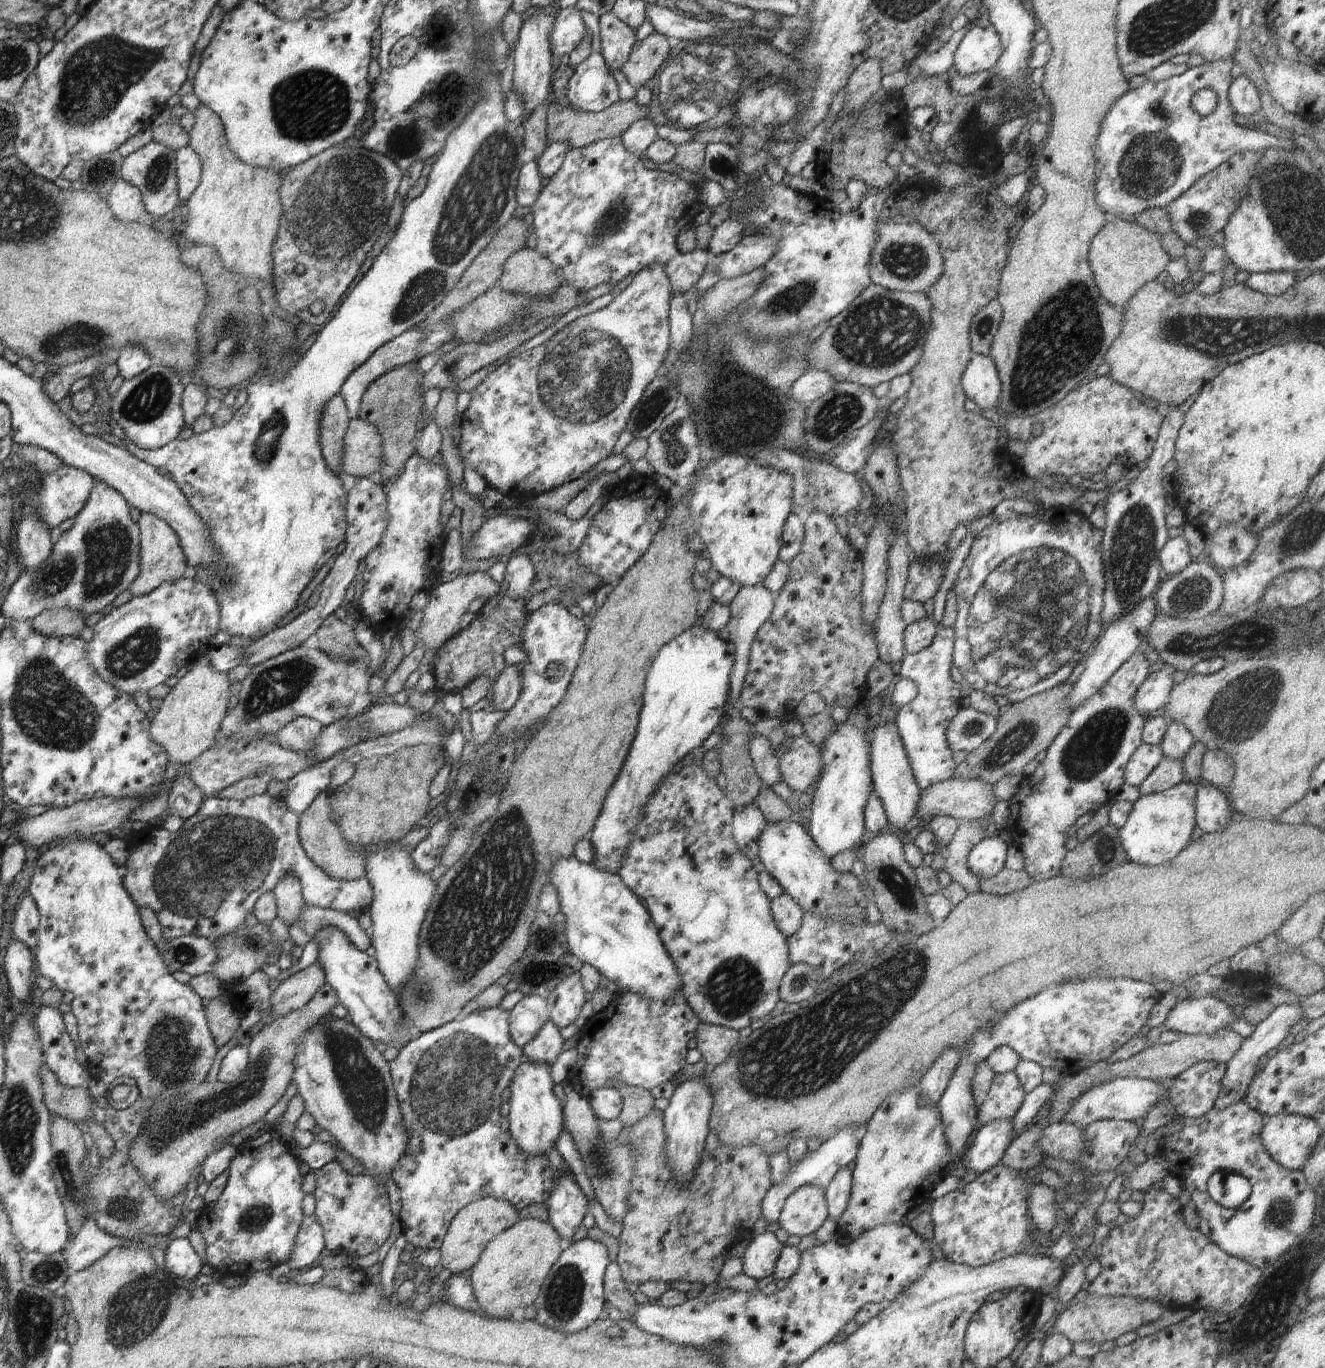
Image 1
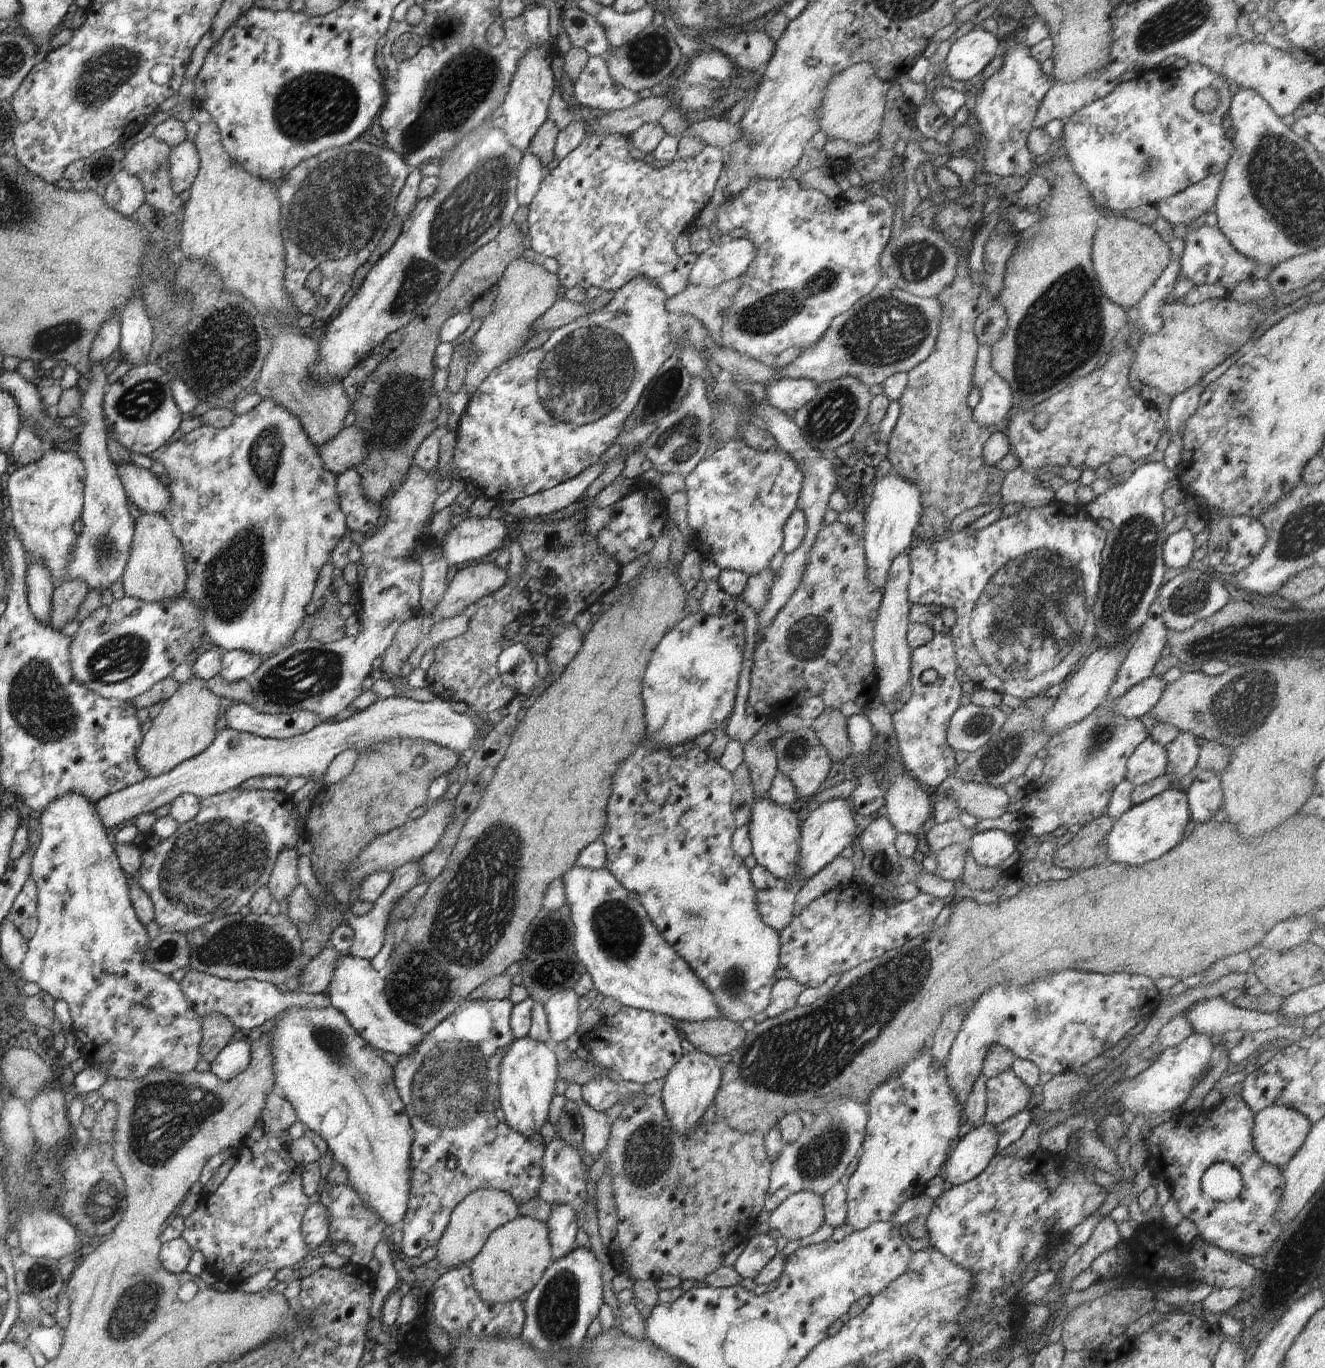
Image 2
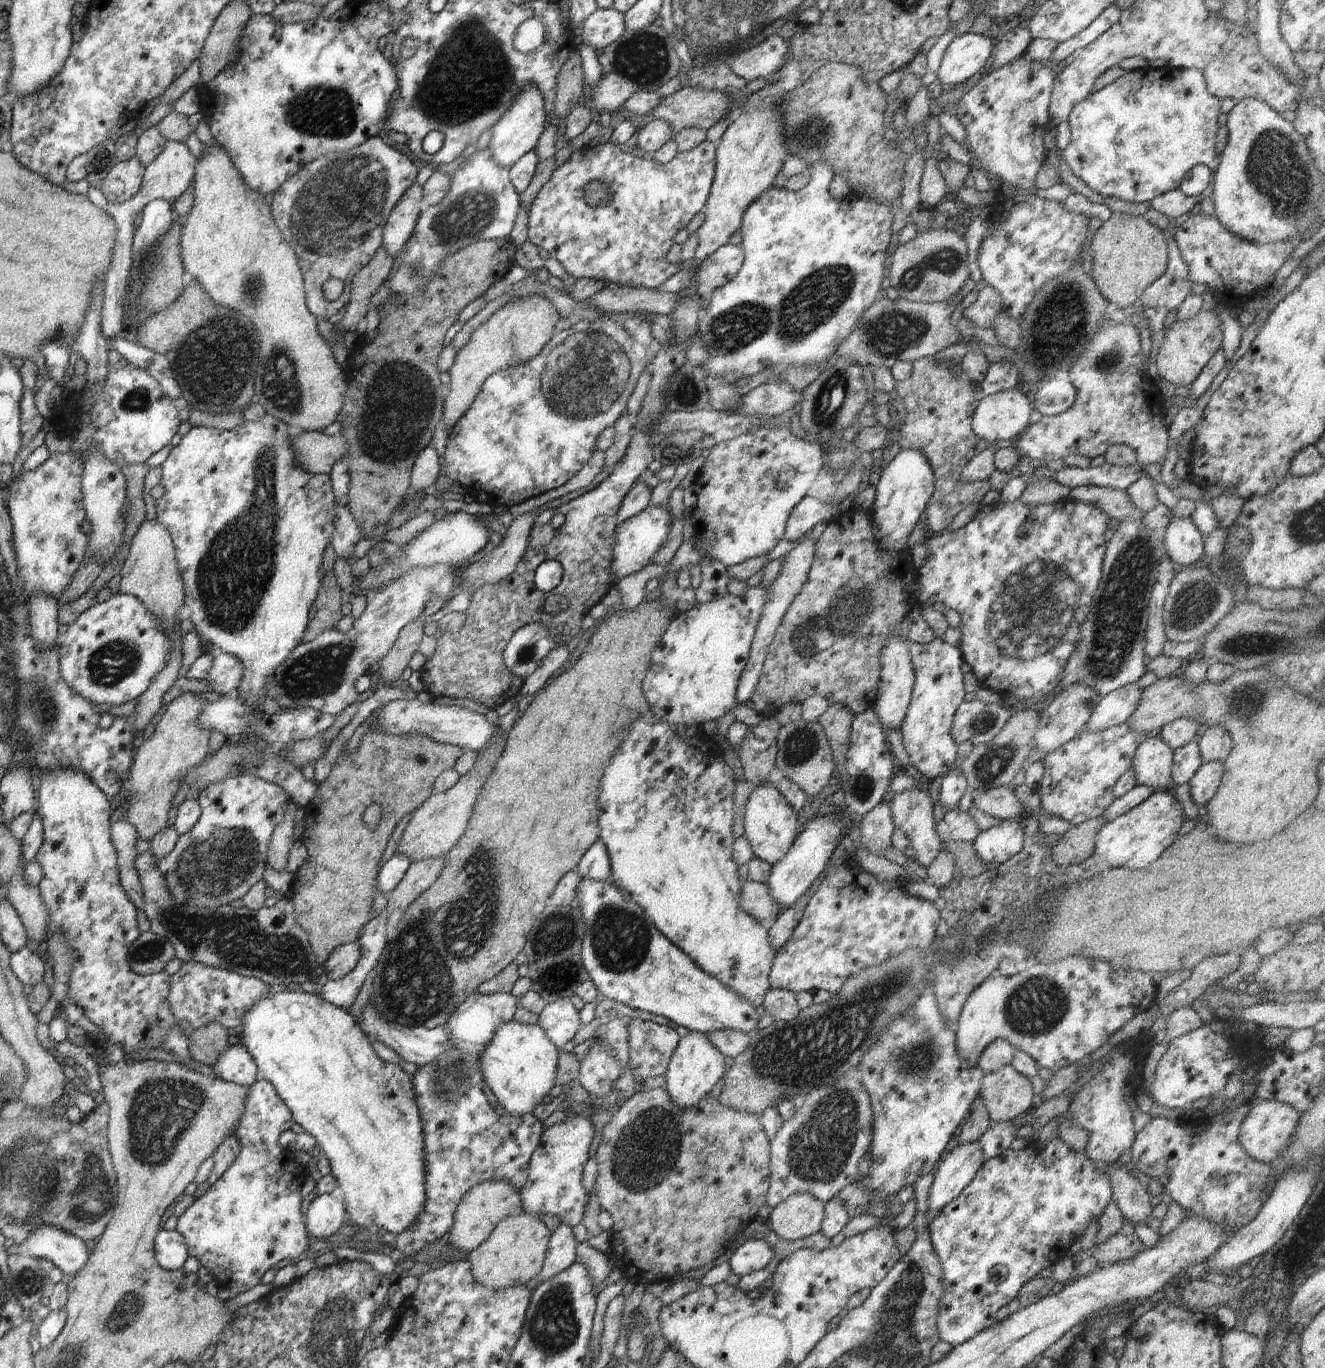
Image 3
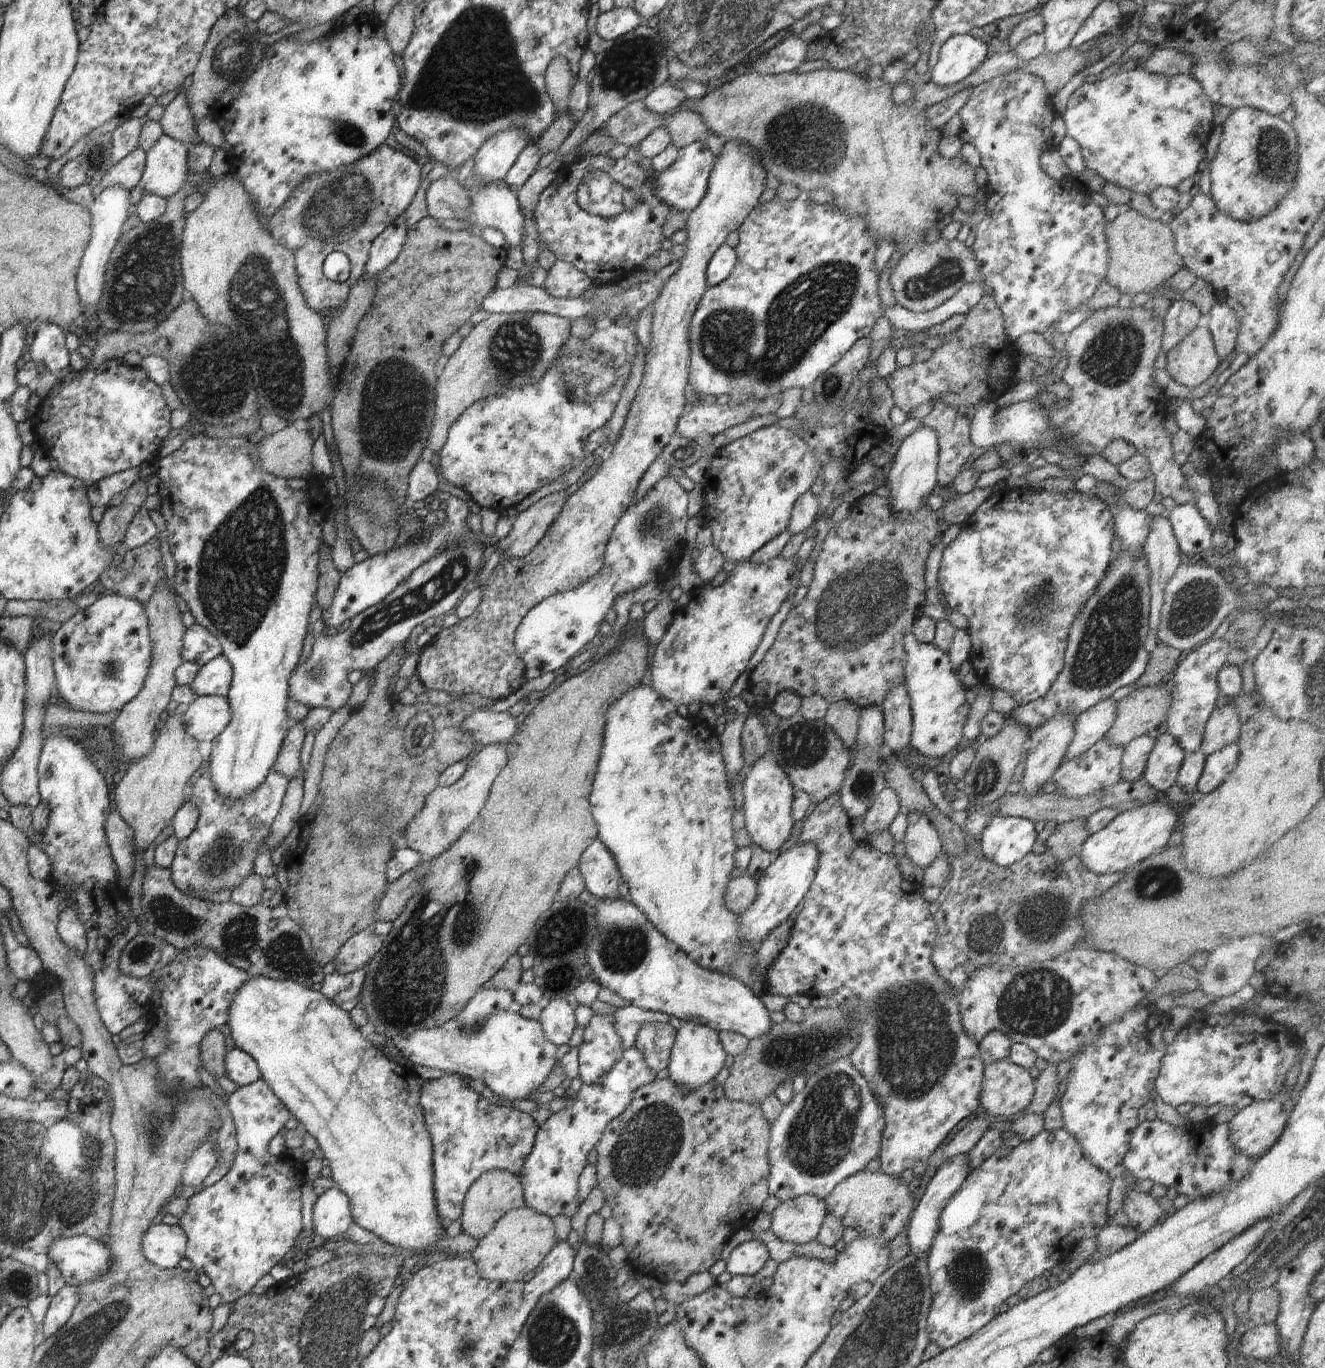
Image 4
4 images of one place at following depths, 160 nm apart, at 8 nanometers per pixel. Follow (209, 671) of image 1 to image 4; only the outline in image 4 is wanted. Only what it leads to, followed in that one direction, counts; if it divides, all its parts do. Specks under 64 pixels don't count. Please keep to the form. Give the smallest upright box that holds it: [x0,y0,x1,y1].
[114,706,204,850]

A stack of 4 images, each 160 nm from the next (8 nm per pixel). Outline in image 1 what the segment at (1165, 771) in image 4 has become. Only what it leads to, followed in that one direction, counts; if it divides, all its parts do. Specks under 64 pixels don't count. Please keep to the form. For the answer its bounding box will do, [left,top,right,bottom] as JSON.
[1125,743,1164,787]

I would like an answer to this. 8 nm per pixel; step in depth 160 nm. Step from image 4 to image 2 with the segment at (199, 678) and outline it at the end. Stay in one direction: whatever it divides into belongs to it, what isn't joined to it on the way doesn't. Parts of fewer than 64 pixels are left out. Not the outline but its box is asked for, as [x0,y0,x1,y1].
[219,650,264,682]

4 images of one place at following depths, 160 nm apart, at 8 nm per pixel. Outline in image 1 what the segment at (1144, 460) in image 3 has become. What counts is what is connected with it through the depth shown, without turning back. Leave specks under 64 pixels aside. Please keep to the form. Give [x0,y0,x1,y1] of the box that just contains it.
[1003,375,1164,479]

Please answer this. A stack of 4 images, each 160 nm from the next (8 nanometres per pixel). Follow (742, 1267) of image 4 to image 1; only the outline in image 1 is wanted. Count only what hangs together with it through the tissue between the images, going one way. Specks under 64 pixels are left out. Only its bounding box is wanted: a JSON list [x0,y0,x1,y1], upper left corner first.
[743,1231,785,1281]

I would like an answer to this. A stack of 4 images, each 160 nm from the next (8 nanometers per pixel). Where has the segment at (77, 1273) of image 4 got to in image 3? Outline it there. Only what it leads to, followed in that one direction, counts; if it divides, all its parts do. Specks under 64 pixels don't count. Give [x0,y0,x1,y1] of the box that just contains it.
[20,1225,89,1276]

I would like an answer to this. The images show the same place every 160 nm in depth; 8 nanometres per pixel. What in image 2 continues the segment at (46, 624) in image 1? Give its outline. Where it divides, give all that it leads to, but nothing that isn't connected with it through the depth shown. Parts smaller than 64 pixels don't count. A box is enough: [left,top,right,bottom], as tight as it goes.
[49,579,89,631]

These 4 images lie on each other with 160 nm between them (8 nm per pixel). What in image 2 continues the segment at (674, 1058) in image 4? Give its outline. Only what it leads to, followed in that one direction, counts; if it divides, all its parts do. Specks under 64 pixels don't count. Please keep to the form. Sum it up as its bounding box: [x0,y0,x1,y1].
[659,1050,722,1137]

